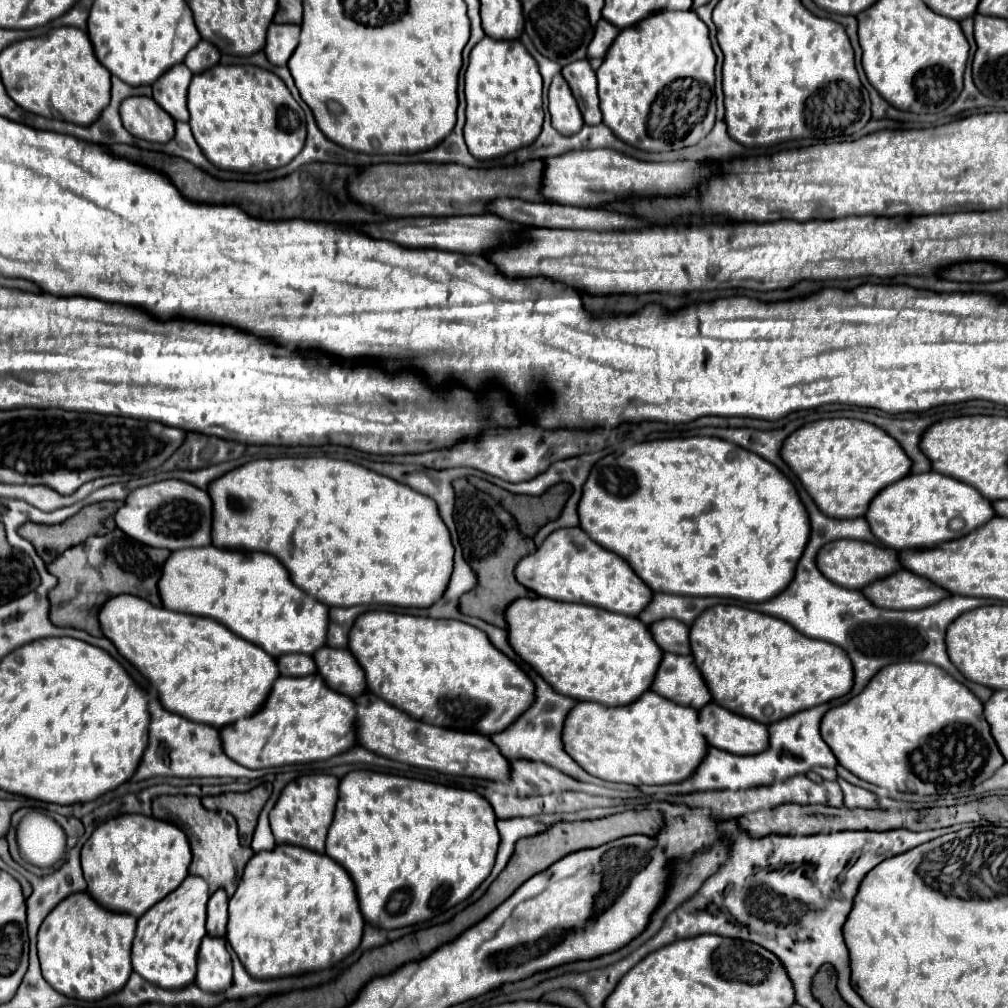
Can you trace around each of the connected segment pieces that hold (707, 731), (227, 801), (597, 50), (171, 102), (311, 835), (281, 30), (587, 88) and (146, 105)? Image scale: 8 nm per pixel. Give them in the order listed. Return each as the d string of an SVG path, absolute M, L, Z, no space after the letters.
M715 703L705 705L699 711L699 729L711 747L729 751L733 755L755 755L767 749L767 727L721 709Z
M263 785L247 793L223 793L215 797L201 797L207 809L225 809L237 819L239 841L243 847L249 847L255 825L257 825L257 817L267 799L269 799L269 791Z
M601 19L601 21L597 23L597 29L595 29L595 37L593 37L593 41L591 41L589 49L587 49L587 57L589 57L589 59L591 59L591 57L605 57L609 45L611 45L613 39L617 37L617 33L619 33L619 27L615 27L615 25L611 25L609 21Z
M179 63L173 65L165 75L161 75L153 83L153 99L175 119L175 121L189 121L187 111L187 87L191 83L193 73Z
M313 773L297 777L295 781L287 783L281 791L279 801L269 813L271 831L275 835L277 843L289 843L289 845L301 845L305 849L323 853L325 851L325 837L327 827L333 821L333 811L337 803L337 787L339 779L335 775L327 773Z
M273 23L267 31L265 55L273 65L287 65L295 47L299 45L299 25L277 25Z
M581 59L581 61L575 61L573 65L563 67L563 77L567 79L573 91L573 97L579 103L585 125L599 125L601 109L599 109L599 97L597 97L597 77L589 61Z
M129 97L121 103L123 127L145 141L167 143L175 135L175 121L149 97Z

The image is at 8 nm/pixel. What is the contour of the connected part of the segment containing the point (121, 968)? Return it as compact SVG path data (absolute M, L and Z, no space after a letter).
M85 891L69 895L45 917L37 935L37 951L45 981L49 981L49 985L59 993L81 1001L99 1001L123 989L125 981L133 973L131 941L135 937L135 925L135 917L125 917L125 913L109 913L109 909L101 909L101 905L97 905L97 901L93 901L93 897L89 897Z

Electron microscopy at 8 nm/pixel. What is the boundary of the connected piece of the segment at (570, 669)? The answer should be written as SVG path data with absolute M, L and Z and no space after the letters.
M525 597L509 603L505 621L513 651L557 693L575 701L595 701L607 707L629 705L649 689L663 655L649 629L637 617L617 615L583 603Z

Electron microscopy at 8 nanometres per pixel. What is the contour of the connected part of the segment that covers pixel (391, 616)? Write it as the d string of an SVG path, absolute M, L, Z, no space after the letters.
M389 611L361 613L351 631L347 649L355 655L365 673L365 683L371 693L397 705L411 717L457 731L473 731L481 735L499 733L511 725L533 703L533 681L501 651L497 651L487 635L477 627L453 619L431 619L401 615Z

